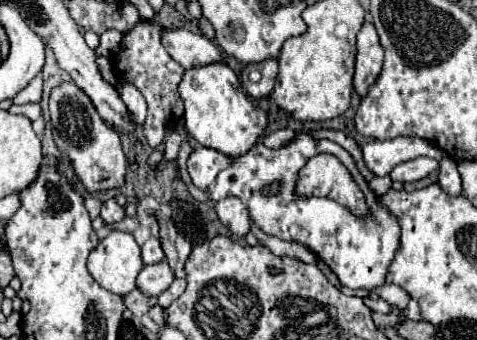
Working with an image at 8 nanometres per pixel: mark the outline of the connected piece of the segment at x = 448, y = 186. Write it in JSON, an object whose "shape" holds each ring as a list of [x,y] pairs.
{"shape":[[[443,158],[441,160],[441,168],[439,168],[439,182],[437,182],[447,194],[451,196],[459,196],[461,190],[461,176],[457,170],[457,162],[451,158]]]}

